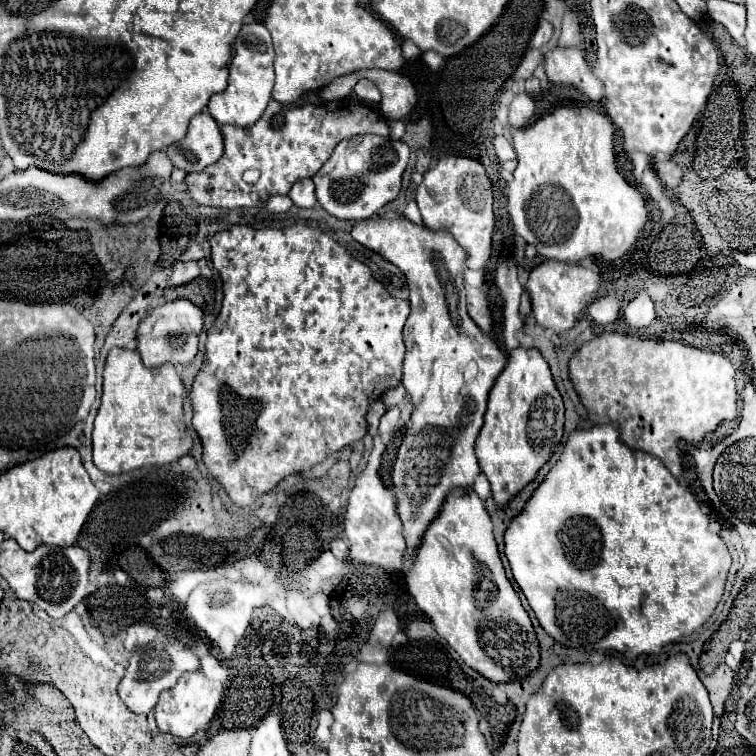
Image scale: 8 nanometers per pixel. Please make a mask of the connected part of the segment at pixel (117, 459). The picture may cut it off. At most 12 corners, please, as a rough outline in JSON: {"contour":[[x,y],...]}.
{"contour":[[111,349],[93,461],[119,475],[189,453],[185,387]]}

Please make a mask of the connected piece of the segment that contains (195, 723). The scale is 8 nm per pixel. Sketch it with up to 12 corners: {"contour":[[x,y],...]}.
{"contour":[[183,673],[155,705],[157,727],[189,739],[209,727],[223,685]]}

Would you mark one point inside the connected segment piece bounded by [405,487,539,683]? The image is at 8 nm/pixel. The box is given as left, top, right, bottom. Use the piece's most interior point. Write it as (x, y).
(457, 578)

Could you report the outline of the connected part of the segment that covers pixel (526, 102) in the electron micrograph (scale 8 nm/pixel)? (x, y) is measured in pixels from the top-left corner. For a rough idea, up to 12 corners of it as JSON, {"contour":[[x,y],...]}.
{"contour":[[527,93],[509,105],[509,125],[527,127],[535,115],[535,101]]}

